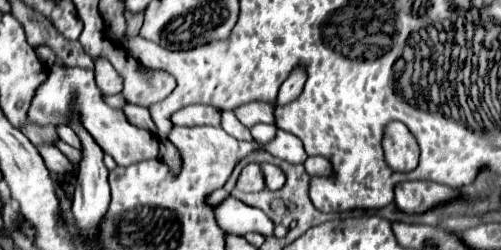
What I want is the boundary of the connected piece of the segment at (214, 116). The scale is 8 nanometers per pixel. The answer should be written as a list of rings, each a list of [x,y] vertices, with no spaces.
[[[192,105],[192,107],[184,107],[178,113],[174,113],[170,121],[172,121],[172,125],[186,125],[186,127],[194,127],[194,125],[218,127],[220,111],[212,109],[208,105]]]

